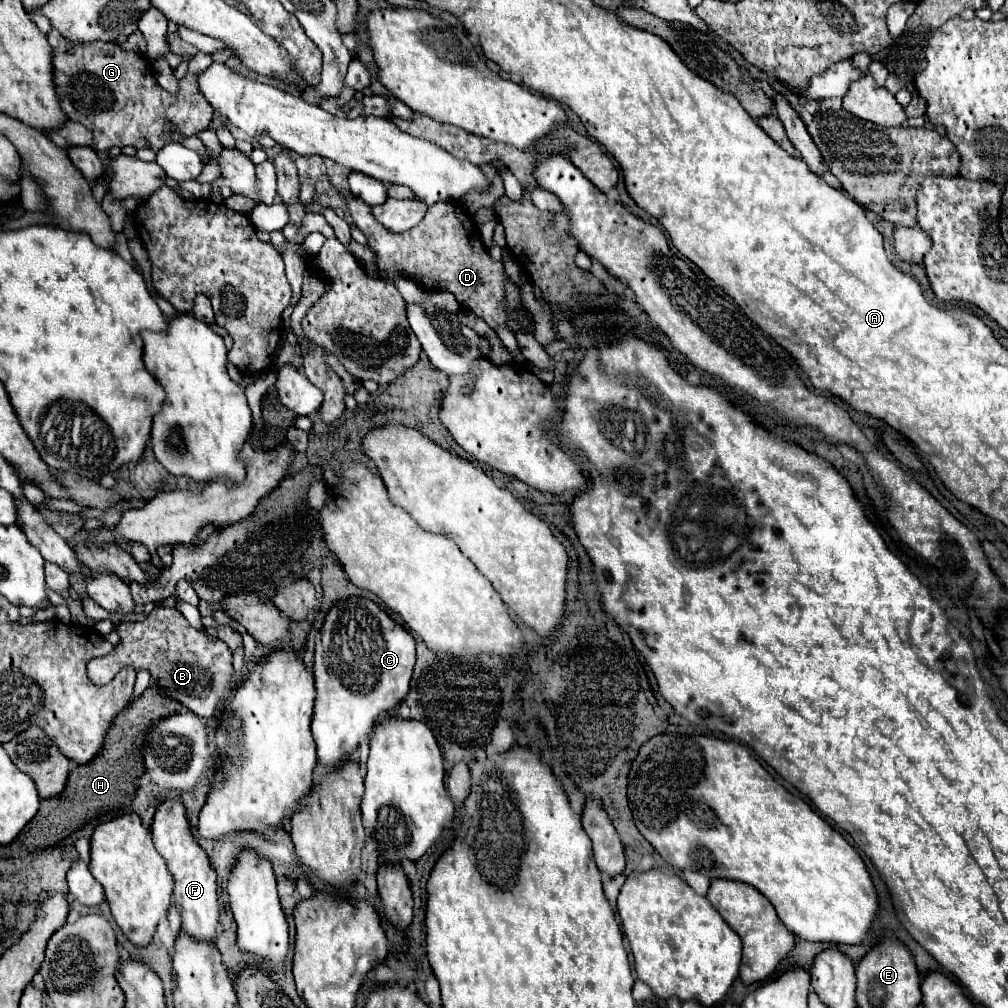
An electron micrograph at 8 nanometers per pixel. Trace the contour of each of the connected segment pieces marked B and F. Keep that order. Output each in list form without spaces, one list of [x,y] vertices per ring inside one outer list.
[[[156,602],[154,612],[146,620],[122,622],[116,630],[122,638],[120,644],[108,656],[88,662],[88,676],[94,684],[108,684],[122,666],[130,666],[136,672],[148,670],[166,696],[178,700],[200,718],[214,716],[220,702],[232,694],[234,668],[230,648],[206,630],[192,628],[176,608]]]
[[[172,798],[158,804],[152,822],[152,840],[174,876],[174,902],[182,916],[182,928],[194,938],[212,942],[218,930],[218,908],[220,908],[216,892],[216,872],[212,870],[204,848],[192,836],[192,828],[186,818],[186,808],[182,800]]]

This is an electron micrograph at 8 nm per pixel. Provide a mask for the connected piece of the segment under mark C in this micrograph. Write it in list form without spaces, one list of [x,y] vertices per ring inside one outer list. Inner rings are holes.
[[[350,596],[336,600],[316,636],[314,678],[316,678],[316,710],[312,718],[312,734],[318,746],[318,762],[338,764],[350,756],[360,738],[366,736],[410,690],[412,668],[416,660],[416,642],[400,624],[396,624],[374,600]]]

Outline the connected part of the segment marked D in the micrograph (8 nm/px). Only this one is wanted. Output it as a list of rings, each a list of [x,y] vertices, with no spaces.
[[[336,188],[336,192],[340,194],[340,198],[344,200],[344,204],[348,206],[348,212],[354,220],[354,224],[366,234],[368,244],[378,252],[378,268],[380,270],[392,270],[392,272],[400,272],[402,276],[410,278],[416,286],[420,288],[428,288],[428,290],[448,290],[456,296],[456,300],[460,302],[460,306],[464,310],[474,312],[476,316],[480,316],[488,326],[496,328],[500,322],[506,322],[506,314],[502,310],[504,306],[504,278],[502,278],[502,266],[500,262],[492,262],[488,250],[482,246],[480,238],[478,238],[478,230],[474,226],[474,222],[470,218],[466,218],[462,212],[464,208],[460,208],[458,204],[450,202],[440,202],[440,204],[432,204],[424,216],[424,220],[414,226],[412,230],[406,230],[402,234],[398,232],[388,232],[388,228],[380,226],[380,222],[372,216],[372,208],[368,204],[364,204],[360,198],[352,196],[350,190],[346,188]]]

